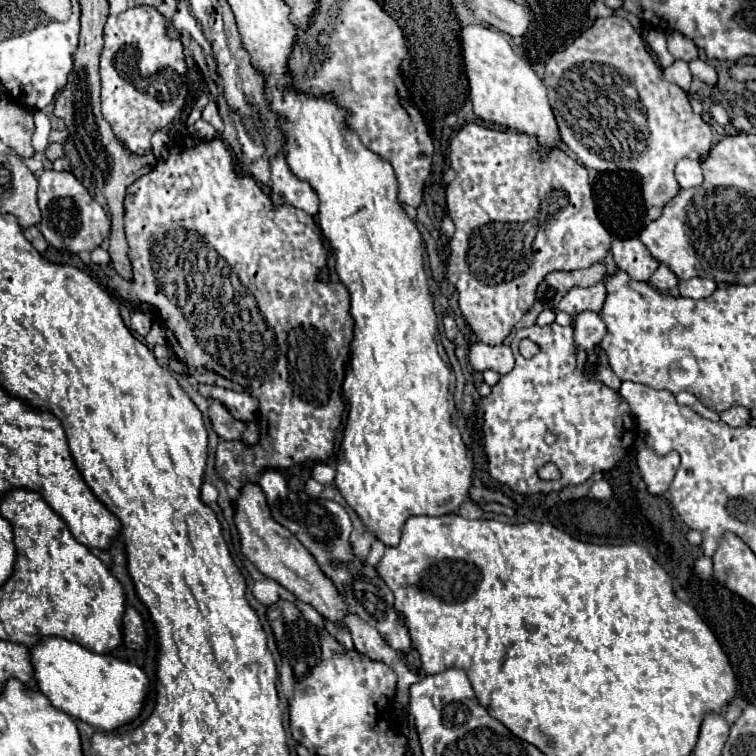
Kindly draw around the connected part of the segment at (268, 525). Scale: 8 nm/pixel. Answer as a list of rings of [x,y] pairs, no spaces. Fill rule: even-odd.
[[[247,484],[241,490],[241,496],[235,506],[235,524],[241,534],[241,550],[243,554],[257,566],[257,570],[275,582],[279,582],[283,588],[287,588],[295,598],[301,602],[311,604],[319,614],[327,616],[333,622],[341,622],[345,612],[349,610],[343,600],[339,598],[335,586],[329,578],[319,570],[315,558],[303,548],[303,544],[281,524],[277,524],[267,508],[265,494],[259,486]]]

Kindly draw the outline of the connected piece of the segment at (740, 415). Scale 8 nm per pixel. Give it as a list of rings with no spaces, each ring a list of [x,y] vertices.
[[[737,406],[737,408],[731,408],[731,410],[721,412],[721,420],[723,420],[725,424],[729,424],[731,428],[739,428],[739,426],[747,426],[747,424],[749,424],[751,414],[749,414],[747,408]]]

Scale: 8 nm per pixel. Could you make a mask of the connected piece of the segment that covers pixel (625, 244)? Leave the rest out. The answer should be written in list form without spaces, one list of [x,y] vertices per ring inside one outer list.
[[[615,238],[611,252],[617,268],[627,272],[633,280],[649,282],[651,274],[659,266],[659,262],[651,256],[647,246],[639,238],[629,238],[629,240]]]

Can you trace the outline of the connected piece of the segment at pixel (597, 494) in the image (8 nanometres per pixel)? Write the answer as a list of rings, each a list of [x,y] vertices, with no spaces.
[[[607,480],[593,482],[591,494],[593,494],[595,500],[607,500],[607,498],[611,498],[611,486],[609,486],[609,482]]]

